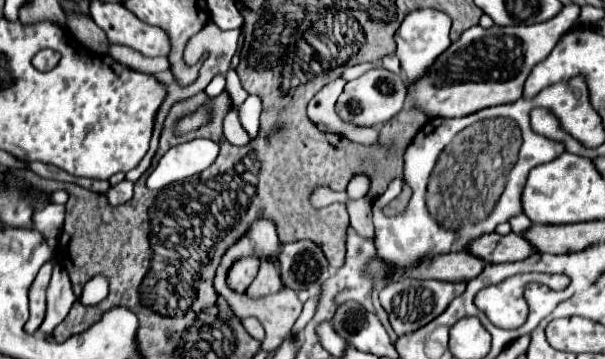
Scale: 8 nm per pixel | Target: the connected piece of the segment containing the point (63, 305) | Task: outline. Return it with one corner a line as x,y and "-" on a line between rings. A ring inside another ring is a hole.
55,264
53,278
47,288
47,316
45,316
39,332
43,336
49,336
53,332
53,328
67,316
73,302
75,302
75,294
71,290
71,280
69,280
67,272
59,264

